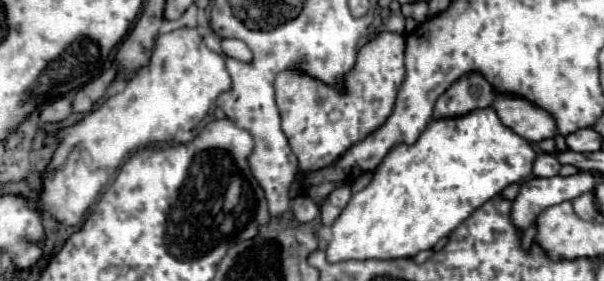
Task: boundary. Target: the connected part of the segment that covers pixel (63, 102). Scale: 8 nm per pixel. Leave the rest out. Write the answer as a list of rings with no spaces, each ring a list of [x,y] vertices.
[[[67,95],[67,97],[59,97],[57,101],[41,107],[39,121],[41,123],[57,123],[69,115],[71,115],[71,97]]]

